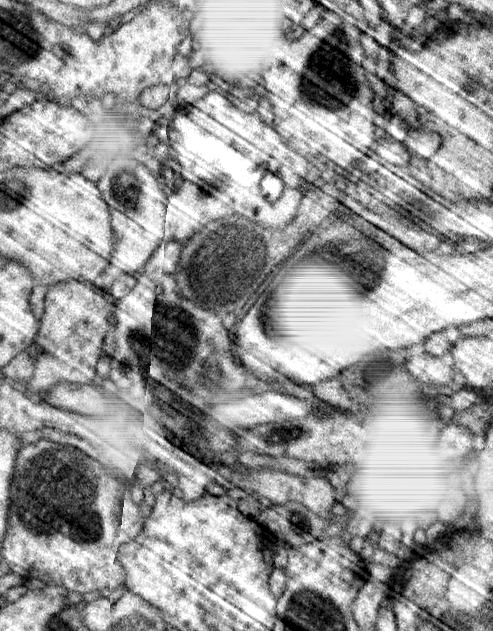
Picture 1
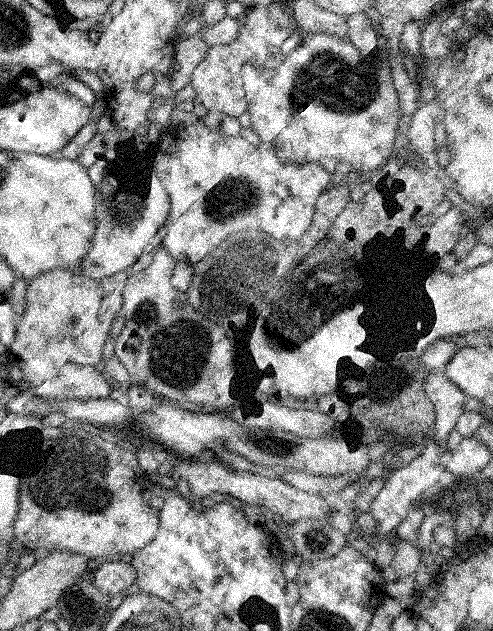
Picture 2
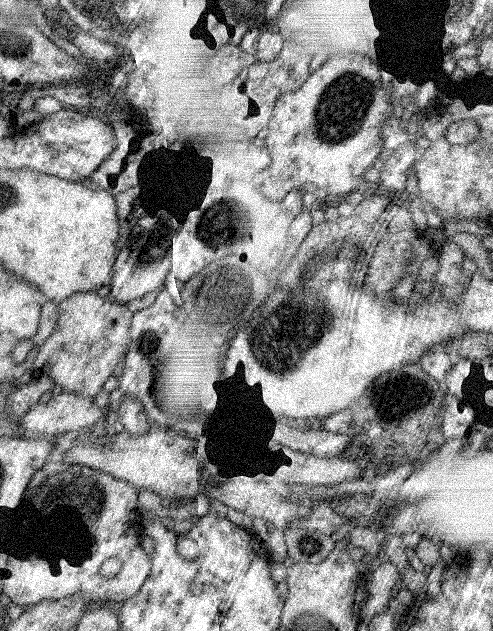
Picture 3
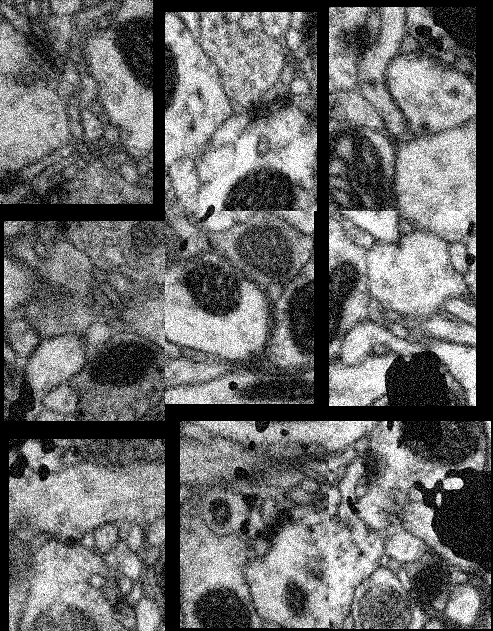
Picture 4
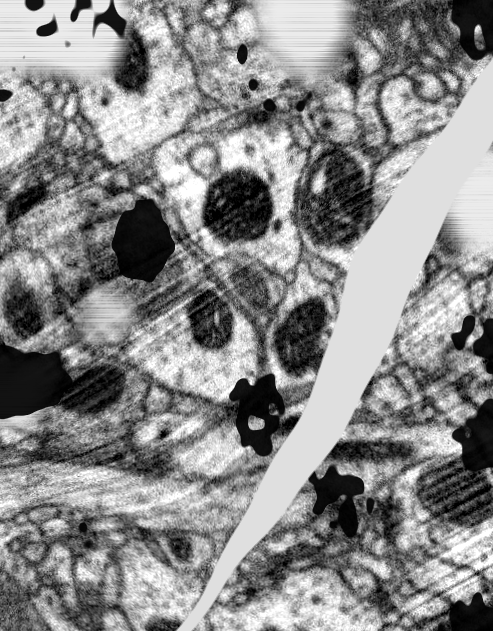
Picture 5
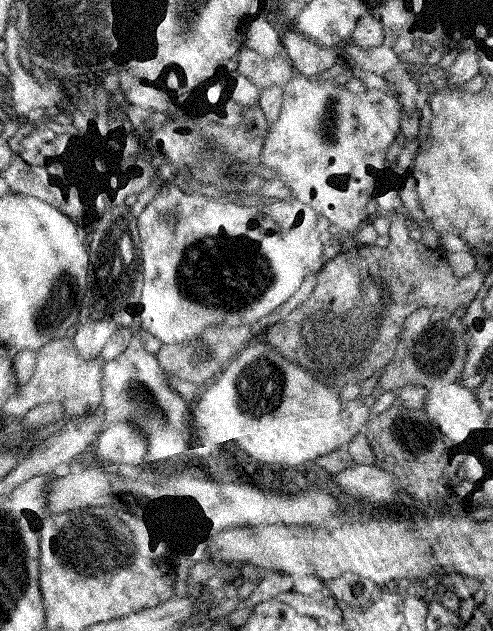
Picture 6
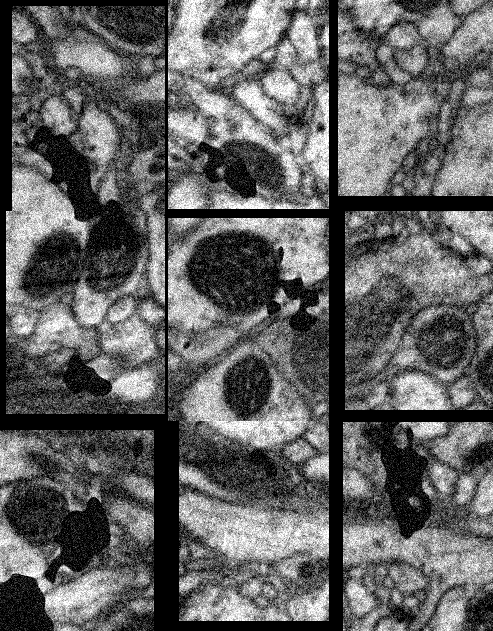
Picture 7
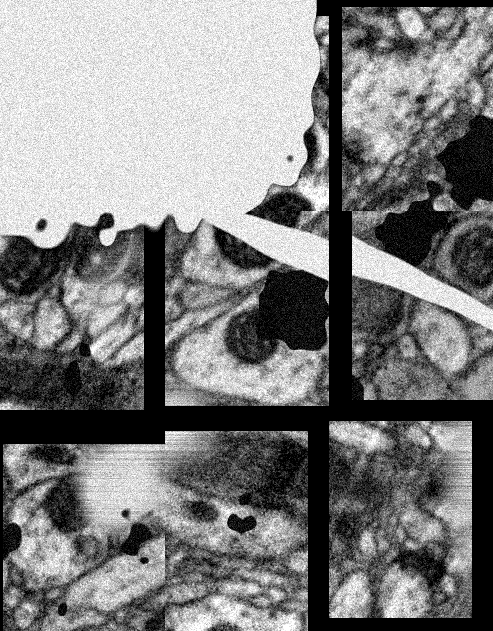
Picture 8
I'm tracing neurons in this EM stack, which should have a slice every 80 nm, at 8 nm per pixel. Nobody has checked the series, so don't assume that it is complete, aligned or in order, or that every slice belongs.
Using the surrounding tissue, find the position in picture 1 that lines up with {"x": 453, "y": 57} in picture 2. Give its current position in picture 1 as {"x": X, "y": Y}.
{"x": 427, "y": 55}

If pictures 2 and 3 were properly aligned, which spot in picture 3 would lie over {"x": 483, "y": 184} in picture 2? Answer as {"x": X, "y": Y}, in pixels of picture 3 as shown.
{"x": 456, "y": 211}

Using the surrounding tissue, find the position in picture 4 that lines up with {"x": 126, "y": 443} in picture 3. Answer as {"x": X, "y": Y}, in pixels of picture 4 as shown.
{"x": 362, "y": 373}

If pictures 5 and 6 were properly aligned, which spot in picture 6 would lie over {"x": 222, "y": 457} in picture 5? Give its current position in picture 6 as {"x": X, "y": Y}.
{"x": 304, "y": 509}

